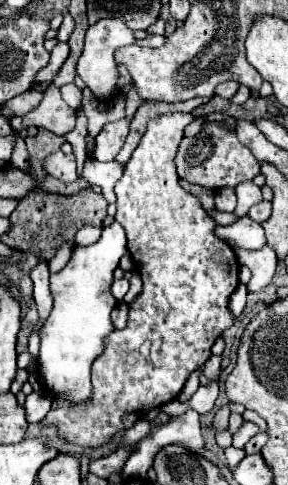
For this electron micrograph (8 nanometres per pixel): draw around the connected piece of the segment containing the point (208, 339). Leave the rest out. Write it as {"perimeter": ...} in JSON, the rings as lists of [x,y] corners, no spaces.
{"perimeter":[[[171,113],[171,115],[161,115],[157,119],[151,119],[149,125],[147,125],[147,133],[143,135],[139,147],[133,151],[131,159],[127,161],[125,165],[125,173],[123,177],[117,181],[115,185],[115,195],[117,195],[117,213],[115,213],[115,221],[121,223],[121,227],[125,229],[125,235],[127,235],[127,249],[133,257],[133,263],[135,263],[135,269],[137,273],[141,275],[143,279],[143,291],[139,293],[139,297],[129,305],[129,325],[127,329],[123,331],[113,331],[109,337],[107,337],[107,347],[103,351],[101,357],[95,359],[93,363],[93,373],[91,373],[91,385],[93,385],[93,393],[91,393],[91,401],[85,401],[85,403],[69,403],[65,397],[53,397],[53,405],[51,405],[51,411],[45,415],[45,419],[41,421],[43,427],[55,427],[57,429],[57,435],[67,441],[67,443],[73,443],[73,445],[81,445],[81,447],[101,447],[105,443],[111,441],[111,437],[119,431],[127,431],[131,429],[131,425],[135,425],[147,411],[151,411],[153,407],[159,407],[159,405],[165,405],[173,399],[179,397],[187,377],[197,371],[199,367],[205,365],[205,361],[209,359],[211,355],[211,345],[215,343],[215,339],[233,325],[235,317],[229,313],[229,297],[231,293],[237,289],[239,285],[239,263],[237,263],[237,257],[233,253],[233,249],[223,241],[223,239],[217,239],[213,235],[213,229],[217,227],[215,221],[207,215],[207,211],[203,211],[201,203],[197,197],[193,197],[191,193],[187,193],[185,189],[181,189],[179,185],[179,177],[177,177],[177,169],[175,169],[175,153],[177,153],[177,147],[179,147],[179,141],[183,139],[183,129],[195,119],[195,115],[191,113]]]}

